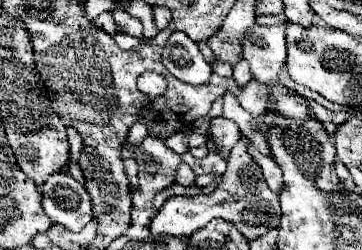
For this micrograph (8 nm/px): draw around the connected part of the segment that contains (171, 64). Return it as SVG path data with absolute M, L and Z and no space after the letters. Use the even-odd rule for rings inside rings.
M172 31L162 51L162 63L178 81L194 87L204 85L212 75L212 67L202 57L196 41L184 31Z

